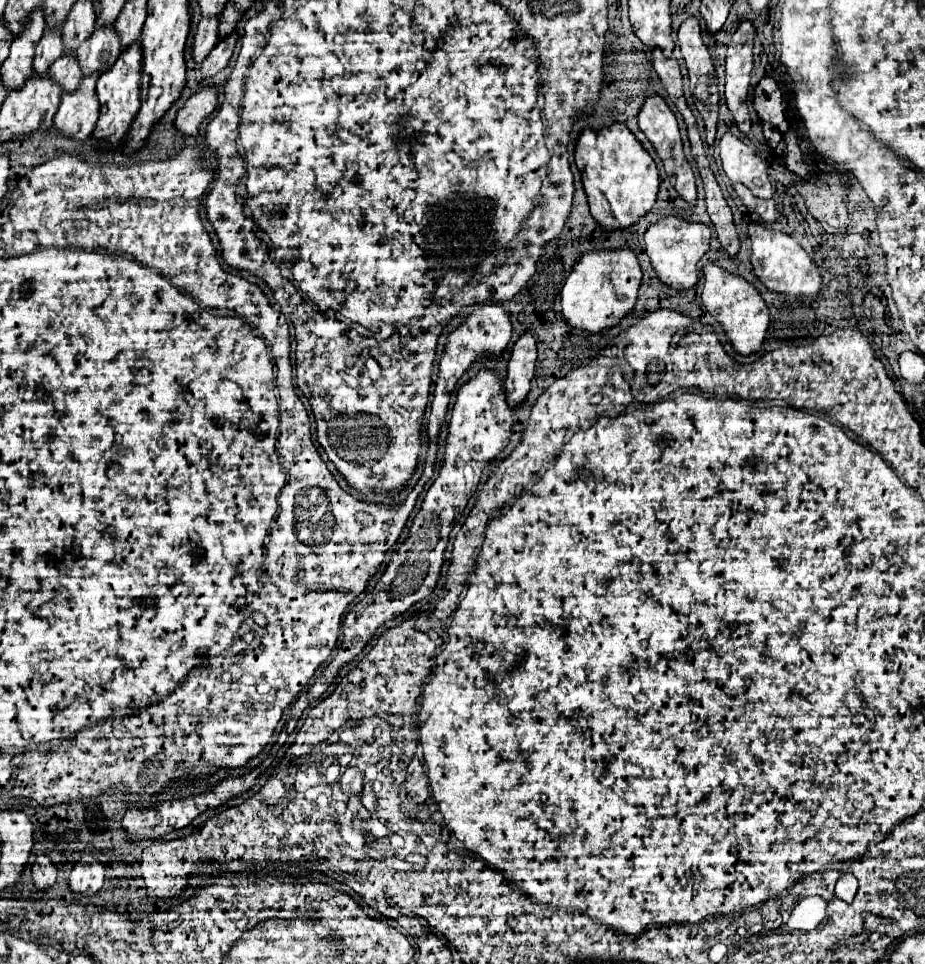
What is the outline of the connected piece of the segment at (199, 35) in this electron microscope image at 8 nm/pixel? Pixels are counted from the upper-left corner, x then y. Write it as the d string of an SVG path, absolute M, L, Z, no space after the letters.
M202 18L196 28L192 44L194 62L200 64L212 52L216 42L218 42L218 18Z

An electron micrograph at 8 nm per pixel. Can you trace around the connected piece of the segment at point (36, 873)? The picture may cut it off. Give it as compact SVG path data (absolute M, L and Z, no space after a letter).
M38 856L36 864L30 866L32 880L38 890L48 890L56 884L56 866L50 862L48 856Z

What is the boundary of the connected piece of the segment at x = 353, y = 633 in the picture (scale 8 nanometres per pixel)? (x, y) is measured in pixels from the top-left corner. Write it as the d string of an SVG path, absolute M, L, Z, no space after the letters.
M482 370L476 378L472 378L468 384L460 388L448 428L446 462L438 478L426 492L422 508L410 526L410 536L406 538L406 542L402 542L398 550L392 552L392 560L380 576L376 588L370 594L366 594L364 600L356 604L354 610L346 616L342 626L342 648L338 650L334 660L322 670L322 674L314 680L314 684L298 694L296 702L290 706L292 720L298 720L302 712L328 690L328 686L334 682L342 666L352 662L364 650L364 646L370 642L374 632L384 622L404 614L406 610L410 610L410 606L424 600L436 588L440 568L444 564L444 550L448 544L450 530L462 516L468 500L474 496L476 486L482 478L482 470L488 462L500 456L500 452L508 446L508 438L512 434L512 408L504 402L502 386L504 382L498 376L494 376L488 370Z

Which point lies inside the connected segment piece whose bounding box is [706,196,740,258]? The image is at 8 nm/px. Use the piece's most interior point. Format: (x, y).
(720, 214)

